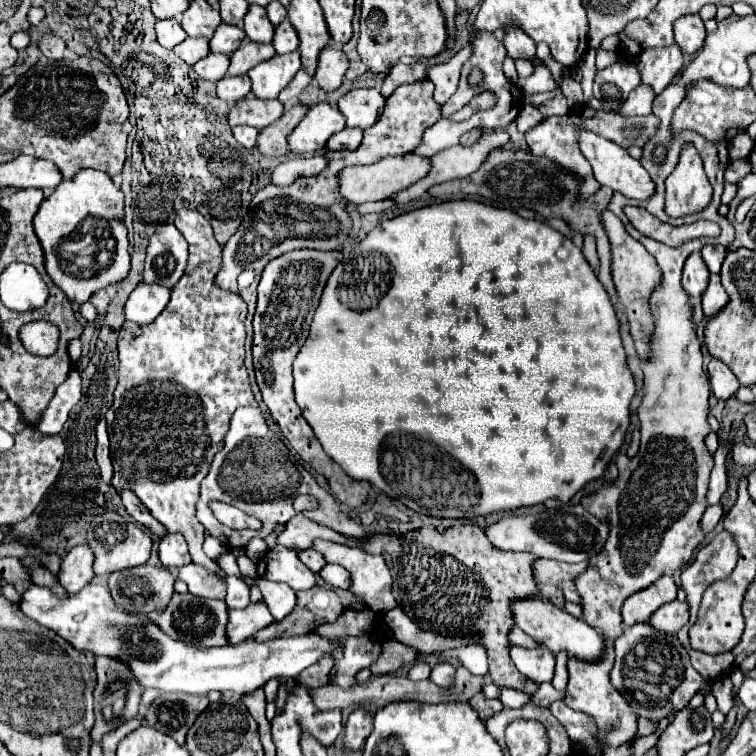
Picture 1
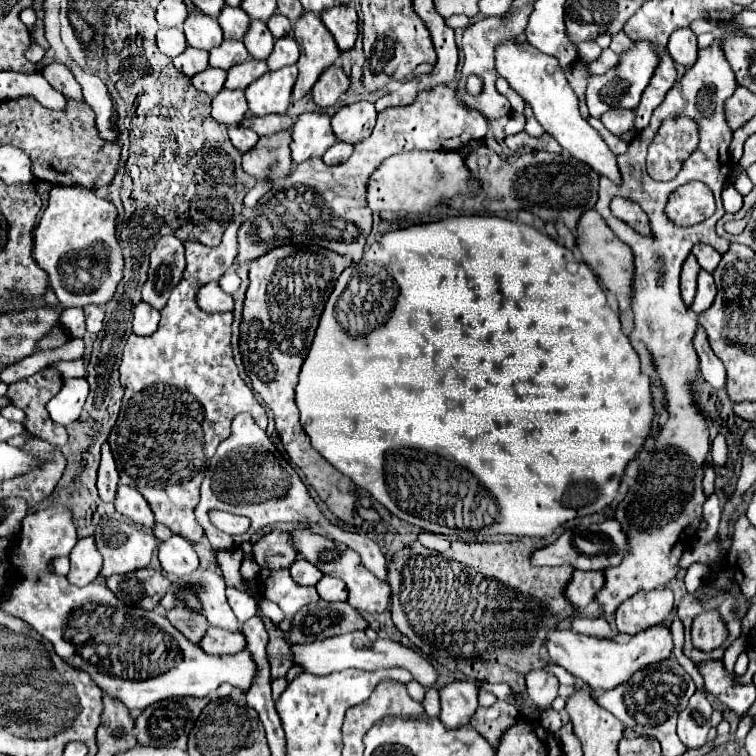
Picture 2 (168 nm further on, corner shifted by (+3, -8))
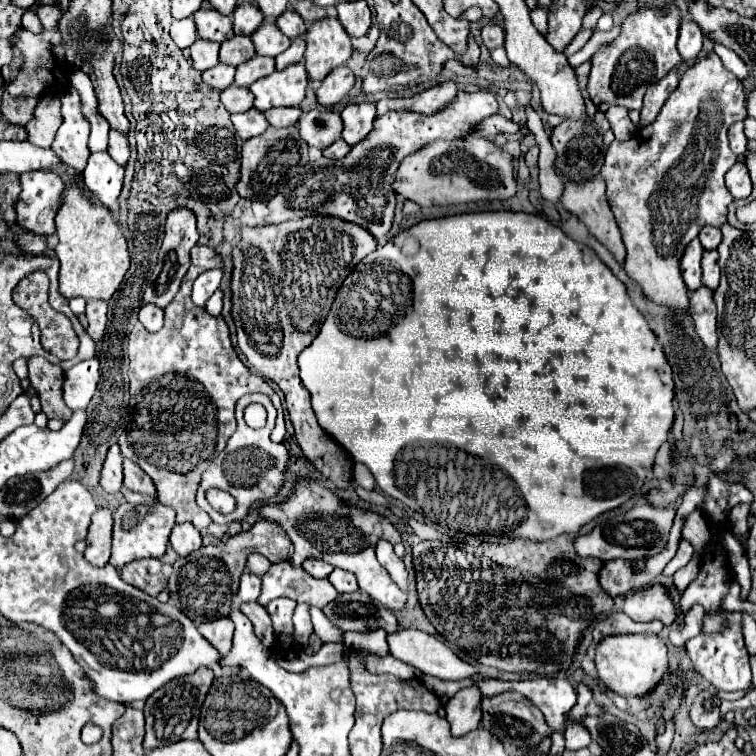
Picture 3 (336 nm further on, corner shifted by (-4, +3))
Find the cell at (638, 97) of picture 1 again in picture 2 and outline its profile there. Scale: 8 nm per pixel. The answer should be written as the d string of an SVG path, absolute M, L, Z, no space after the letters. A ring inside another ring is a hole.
M626 109L606 111L606 115L602 115L602 123L614 135L622 135L634 127L634 111L626 111Z

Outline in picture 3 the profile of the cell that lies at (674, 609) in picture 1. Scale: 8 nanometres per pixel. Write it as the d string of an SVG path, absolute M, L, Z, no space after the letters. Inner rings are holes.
M627 634L627 636L609 636L597 644L595 666L601 682L615 694L625 698L645 698L669 672L667 666L667 646L655 634Z

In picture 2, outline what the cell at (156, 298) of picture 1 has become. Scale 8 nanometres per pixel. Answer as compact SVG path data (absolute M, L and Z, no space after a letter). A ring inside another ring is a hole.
M140 301L134 309L134 321L132 321L132 329L138 335L150 335L158 329L158 321L160 321L160 311L156 311L154 307L148 307L146 301Z

